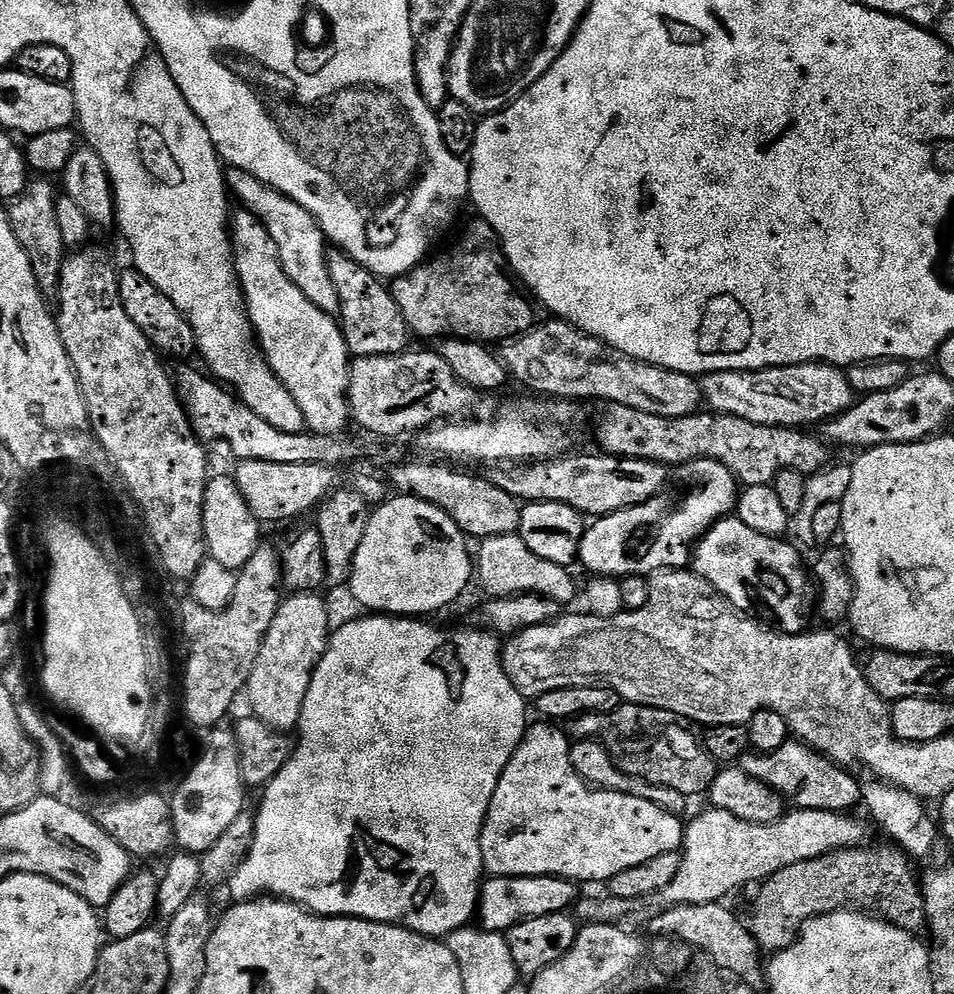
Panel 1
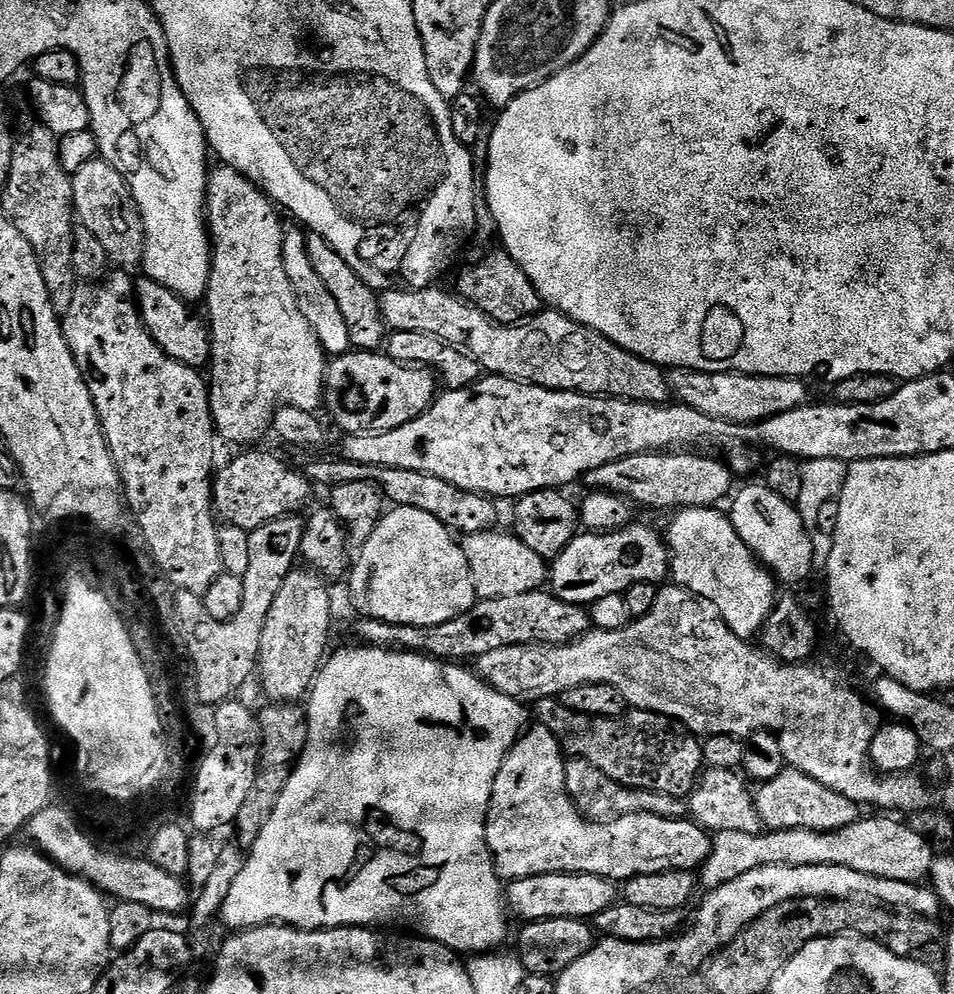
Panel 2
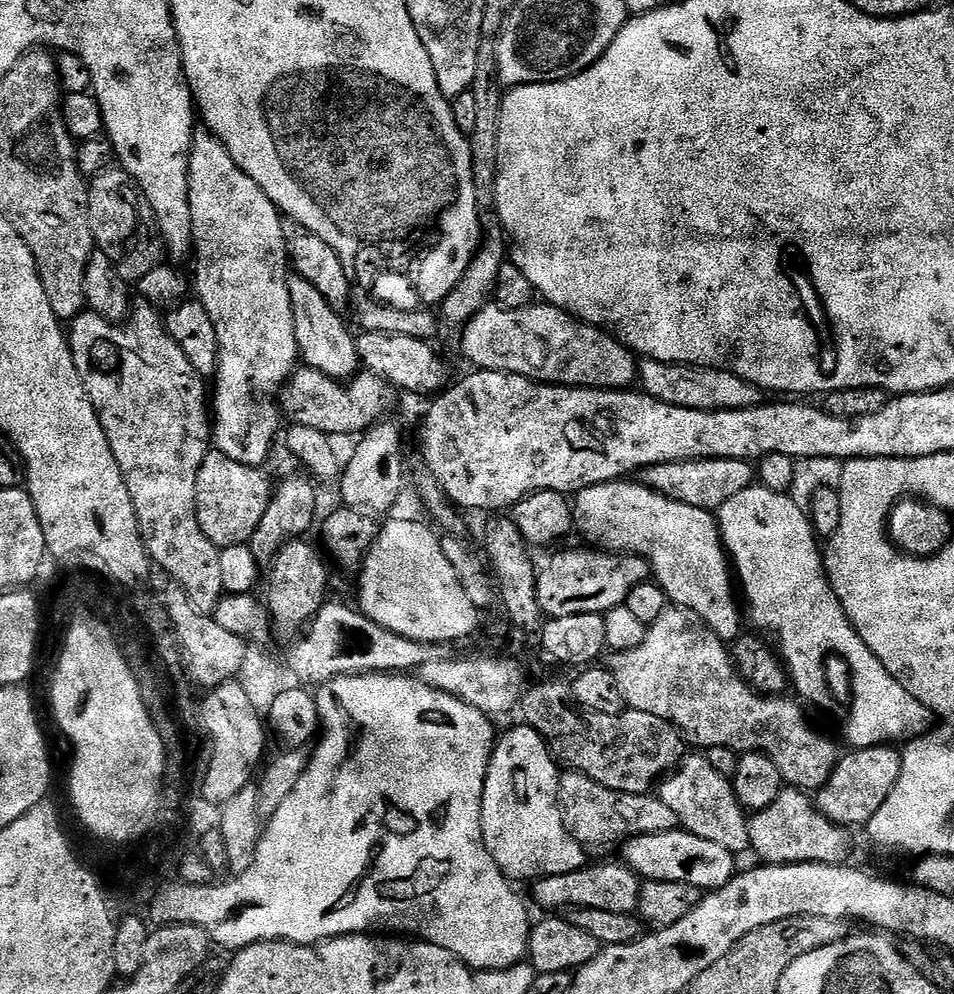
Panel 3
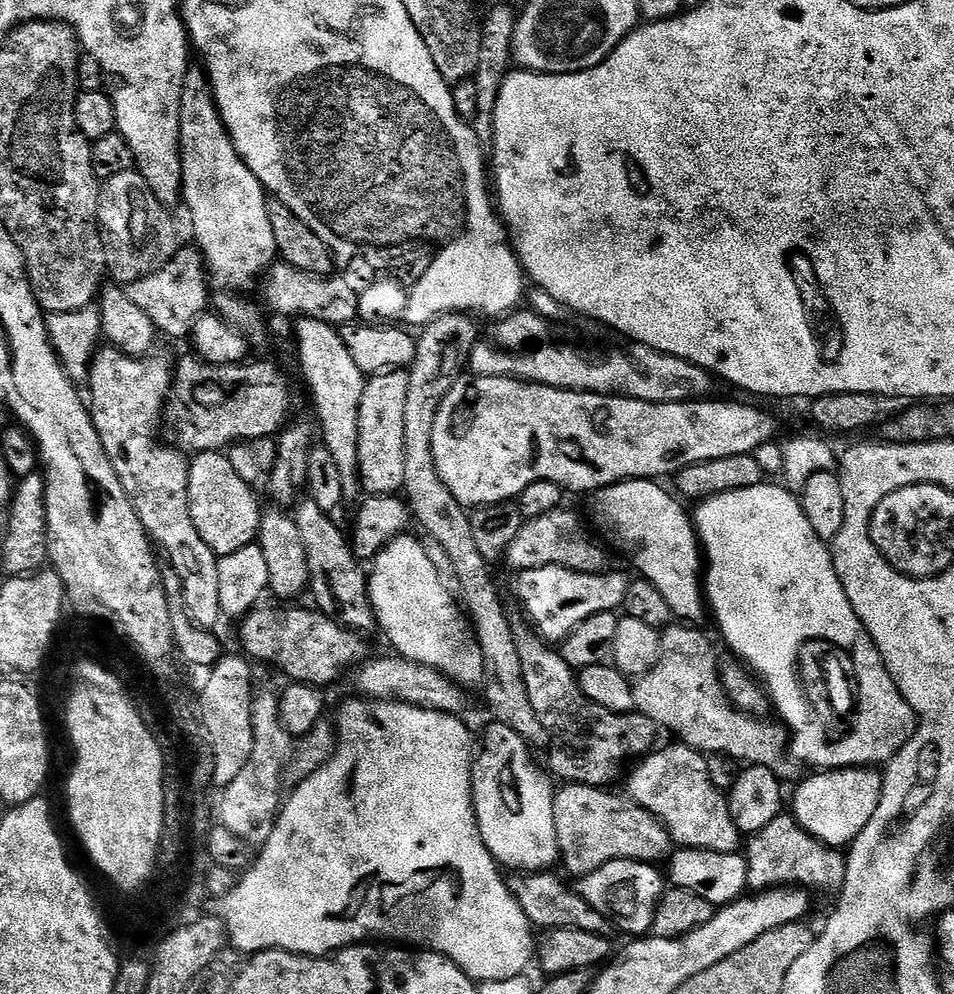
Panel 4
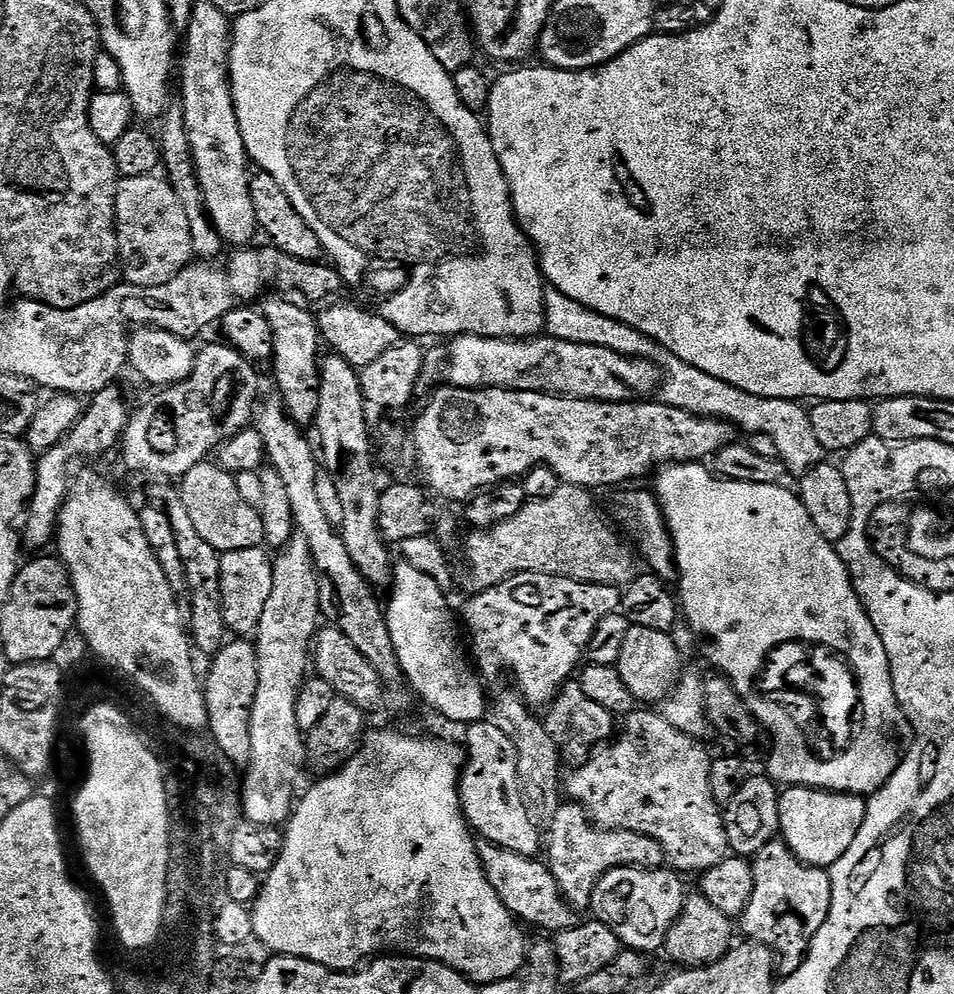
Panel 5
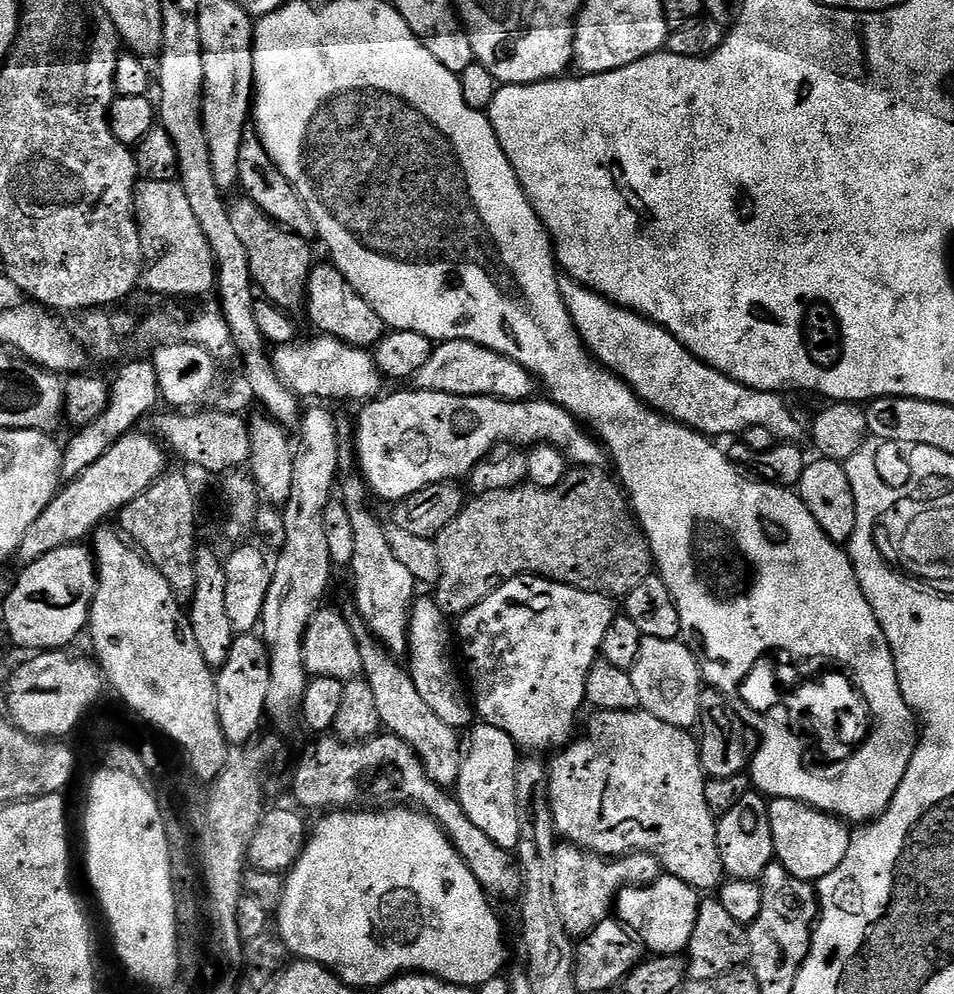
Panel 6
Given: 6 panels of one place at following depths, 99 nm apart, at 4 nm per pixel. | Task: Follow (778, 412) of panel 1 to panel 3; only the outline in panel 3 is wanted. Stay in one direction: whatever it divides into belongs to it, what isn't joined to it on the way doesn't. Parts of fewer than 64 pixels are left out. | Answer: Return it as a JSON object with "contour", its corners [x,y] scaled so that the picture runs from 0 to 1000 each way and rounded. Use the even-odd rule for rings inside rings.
{"contour":[[[678,360],[670,363],[669,386],[678,397],[702,408],[741,414],[790,410],[799,402],[799,392],[794,386],[782,384],[767,374],[759,374],[756,370],[731,370],[724,366],[699,366],[693,362]]]}

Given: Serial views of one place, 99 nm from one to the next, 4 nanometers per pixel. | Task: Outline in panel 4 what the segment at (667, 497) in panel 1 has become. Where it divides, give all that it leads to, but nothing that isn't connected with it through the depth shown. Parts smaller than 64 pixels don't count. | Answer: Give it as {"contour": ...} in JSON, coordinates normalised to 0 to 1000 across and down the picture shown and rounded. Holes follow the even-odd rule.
{"contour":[[[589,569],[551,573],[540,580],[541,600],[565,639],[575,646],[590,646],[614,622],[628,616],[646,616],[653,609],[660,584],[642,574],[603,575]]]}

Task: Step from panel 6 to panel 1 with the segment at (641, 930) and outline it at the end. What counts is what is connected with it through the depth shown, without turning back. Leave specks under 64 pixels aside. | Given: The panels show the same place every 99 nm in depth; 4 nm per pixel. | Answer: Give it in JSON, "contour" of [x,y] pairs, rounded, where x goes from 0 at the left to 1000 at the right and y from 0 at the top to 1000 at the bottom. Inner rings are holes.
{"contour":[[[517,881],[506,886],[501,906],[501,930],[509,938],[531,940],[543,928],[568,920],[595,918],[605,904],[605,890],[585,881]]]}

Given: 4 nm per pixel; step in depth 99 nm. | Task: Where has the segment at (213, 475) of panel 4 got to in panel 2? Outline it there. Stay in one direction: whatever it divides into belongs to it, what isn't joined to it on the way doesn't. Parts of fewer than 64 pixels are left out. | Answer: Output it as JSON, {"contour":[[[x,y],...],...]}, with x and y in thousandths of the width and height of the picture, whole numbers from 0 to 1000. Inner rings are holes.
{"contour":[[[258,453],[258,455],[247,460],[239,466],[232,474],[227,474],[223,482],[223,510],[225,516],[238,528],[244,531],[257,533],[259,535],[269,532],[270,529],[278,528],[279,525],[287,524],[288,521],[305,519],[316,516],[323,505],[328,488],[318,479],[316,474],[310,474],[302,469],[296,462],[281,455],[264,455],[268,453]]]}

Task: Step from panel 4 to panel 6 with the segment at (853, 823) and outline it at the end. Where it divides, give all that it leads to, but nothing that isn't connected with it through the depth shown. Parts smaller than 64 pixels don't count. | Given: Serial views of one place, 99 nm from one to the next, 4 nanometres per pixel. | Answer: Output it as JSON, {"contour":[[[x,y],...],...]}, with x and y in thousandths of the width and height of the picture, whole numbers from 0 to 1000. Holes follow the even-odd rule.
{"contour":[[[810,804],[805,810],[805,818],[807,839],[811,839],[812,864],[834,885],[858,887],[883,871],[894,842],[886,826],[835,805]]]}

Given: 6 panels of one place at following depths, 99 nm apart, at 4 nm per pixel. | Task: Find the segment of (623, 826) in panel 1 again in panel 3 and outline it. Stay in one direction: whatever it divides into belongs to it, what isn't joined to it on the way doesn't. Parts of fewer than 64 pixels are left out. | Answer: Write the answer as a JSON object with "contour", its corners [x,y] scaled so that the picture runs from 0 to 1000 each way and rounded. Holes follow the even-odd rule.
{"contour":[[[548,726],[542,728],[542,732],[537,732],[534,736],[525,735],[520,751],[516,754],[505,799],[505,839],[509,855],[514,855],[520,870],[538,887],[561,887],[570,884],[571,881],[588,881],[604,877],[617,868],[618,862],[615,861],[617,858],[613,850],[607,849],[591,829],[591,820],[587,817],[585,803],[588,779],[585,766],[571,744],[559,732],[555,732]],[[716,835],[665,841],[654,846],[652,856],[653,868],[676,886],[719,887],[735,895],[749,895],[761,891],[774,877],[773,862],[761,855],[761,851],[753,851],[753,847],[743,847]]]}

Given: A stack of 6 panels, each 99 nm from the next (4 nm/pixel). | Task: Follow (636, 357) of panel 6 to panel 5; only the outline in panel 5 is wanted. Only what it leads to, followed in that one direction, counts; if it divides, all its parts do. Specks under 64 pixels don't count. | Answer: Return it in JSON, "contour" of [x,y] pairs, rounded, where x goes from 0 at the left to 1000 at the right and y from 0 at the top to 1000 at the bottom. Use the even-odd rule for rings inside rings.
{"contour":[[[578,288],[570,291],[570,327],[573,337],[586,342],[606,344],[614,348],[635,348],[635,352],[644,352],[653,358],[669,358],[673,362],[683,362],[691,366],[698,375],[698,381],[693,385],[690,395],[691,405],[719,412],[729,419],[761,423],[775,434],[777,431],[781,437],[807,438],[816,449],[817,463],[826,470],[831,480],[843,479],[849,473],[853,473],[853,469],[865,466],[864,450],[853,437],[853,429],[849,429],[848,411],[842,405],[816,400],[795,400],[790,396],[782,396],[782,392],[774,392],[765,388],[765,384],[757,384],[715,364],[697,350],[688,347],[684,342],[677,340],[677,336],[644,320],[635,320],[635,316],[627,316],[610,308],[610,304],[602,304],[602,300],[593,300],[593,296]]]}

